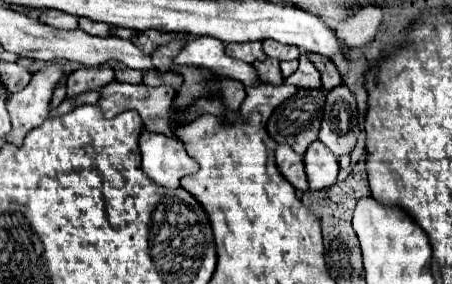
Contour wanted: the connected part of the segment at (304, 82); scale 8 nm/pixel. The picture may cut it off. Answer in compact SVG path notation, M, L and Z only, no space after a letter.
M303 53L299 57L299 69L291 77L287 77L285 83L301 87L301 89L317 89L317 87L321 87L321 75L315 69L315 65L309 61L307 53Z

